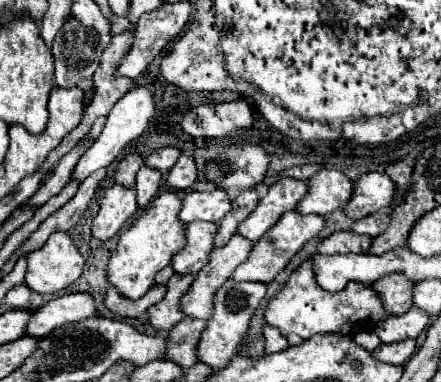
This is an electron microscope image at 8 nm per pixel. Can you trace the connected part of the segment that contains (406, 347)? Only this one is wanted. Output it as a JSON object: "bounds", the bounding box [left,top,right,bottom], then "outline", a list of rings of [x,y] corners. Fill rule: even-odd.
{"bounds":[372,340,416,364],"outline":[[[402,340],[402,342],[392,342],[392,344],[380,344],[372,356],[380,362],[386,364],[406,364],[408,358],[416,350],[416,340]]]}

